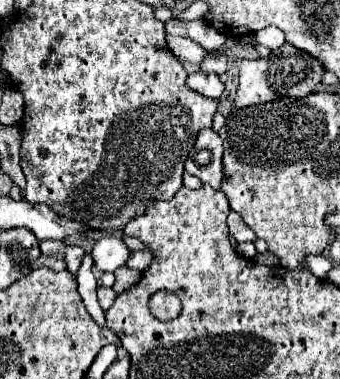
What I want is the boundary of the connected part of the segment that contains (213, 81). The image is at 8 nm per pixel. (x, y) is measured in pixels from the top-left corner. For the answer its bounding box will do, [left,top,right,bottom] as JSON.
[187,71,225,99]

